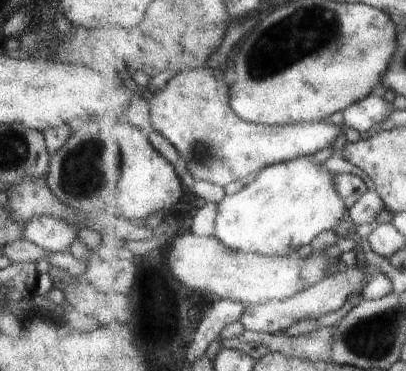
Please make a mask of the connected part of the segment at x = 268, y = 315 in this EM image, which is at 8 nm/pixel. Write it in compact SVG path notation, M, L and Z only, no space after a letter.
M356 265L341 270L338 274L333 274L325 279L323 283L317 283L315 287L311 287L309 291L303 291L301 295L295 295L293 299L287 301L271 301L267 305L250 305L245 311L245 315L241 317L241 323L246 330L255 332L267 332L278 334L279 332L287 332L289 327L293 327L299 321L305 319L319 319L329 313L335 313L339 309L343 309L349 304L349 297L353 294L360 295L368 283L382 272L377 272L375 265Z

